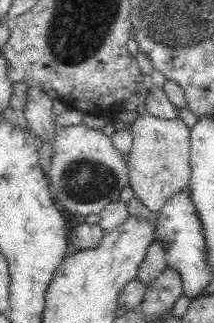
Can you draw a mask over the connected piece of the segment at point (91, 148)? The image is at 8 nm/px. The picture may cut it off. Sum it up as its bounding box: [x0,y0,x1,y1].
[51,123,130,214]

